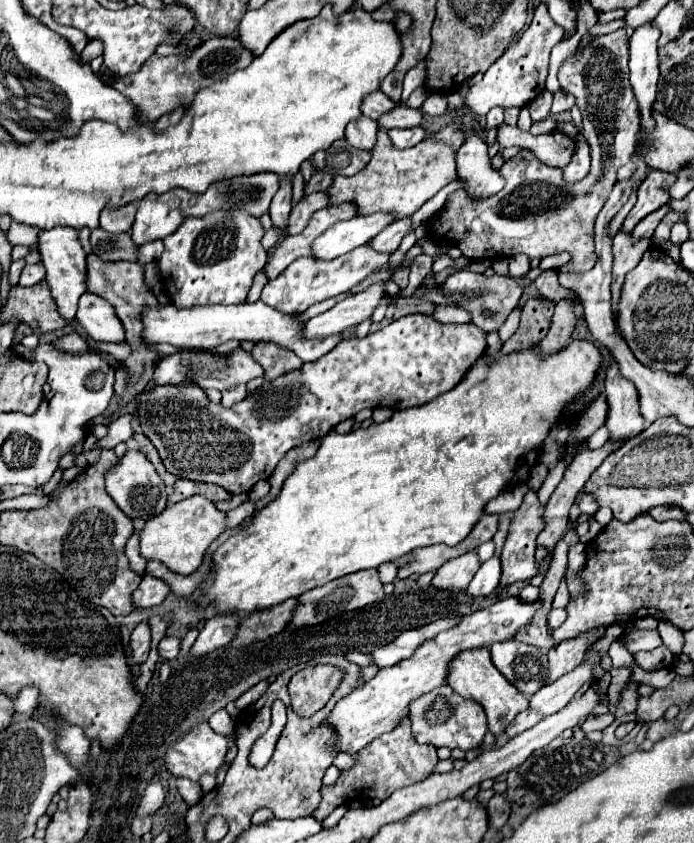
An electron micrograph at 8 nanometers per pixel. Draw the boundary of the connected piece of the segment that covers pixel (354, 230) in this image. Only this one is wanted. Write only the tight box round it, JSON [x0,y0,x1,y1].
[314,213,396,259]

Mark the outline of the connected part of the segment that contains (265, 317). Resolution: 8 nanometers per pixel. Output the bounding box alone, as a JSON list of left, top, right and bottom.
[142,301,340,361]

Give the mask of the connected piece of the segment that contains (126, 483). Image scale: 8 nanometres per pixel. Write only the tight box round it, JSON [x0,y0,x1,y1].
[106,451,168,519]

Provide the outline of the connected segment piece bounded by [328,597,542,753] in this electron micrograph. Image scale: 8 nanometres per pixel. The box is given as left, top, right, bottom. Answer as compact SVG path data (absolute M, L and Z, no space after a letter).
M506 597L502 601L496 601L492 607L474 611L472 615L464 617L452 631L444 631L434 639L422 643L410 659L404 659L392 667L380 669L378 675L370 679L364 687L340 699L328 717L328 723L332 723L340 735L340 751L358 753L372 739L398 727L400 721L408 717L408 705L412 701L416 701L420 695L436 687L448 685L448 663L460 651L478 649L478 647L490 649L492 643L496 641L514 639L514 635L522 627L526 627L530 619L536 615L536 611L540 609L540 603L542 599L524 603L520 597Z

